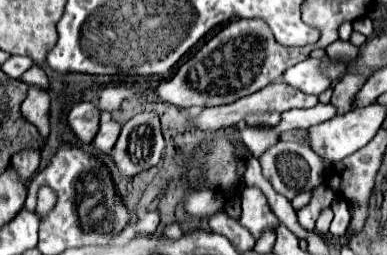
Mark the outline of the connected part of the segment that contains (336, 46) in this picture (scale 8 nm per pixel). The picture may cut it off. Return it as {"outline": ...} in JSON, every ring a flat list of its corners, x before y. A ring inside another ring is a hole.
{"outline":[[334,41,326,47,326,55,328,57,346,57,344,63,350,63,358,55,358,49,348,41]]}

